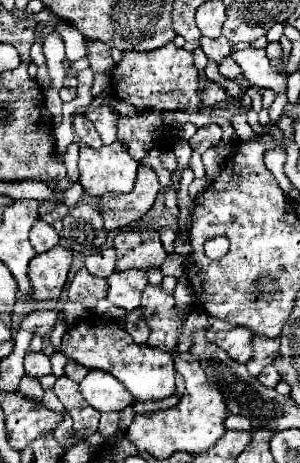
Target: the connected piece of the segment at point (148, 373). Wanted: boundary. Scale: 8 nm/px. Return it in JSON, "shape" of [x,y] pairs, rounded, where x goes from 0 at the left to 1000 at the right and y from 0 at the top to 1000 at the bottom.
{"shape":[[[267,695],[207,726],[207,747],[193,760],[220,773],[260,782],[267,790],[313,790],[327,799],[367,803],[393,816],[447,855],[447,864],[547,864],[580,851],[580,773],[560,760],[513,760],[487,743],[453,747],[440,726],[380,695]]]}

